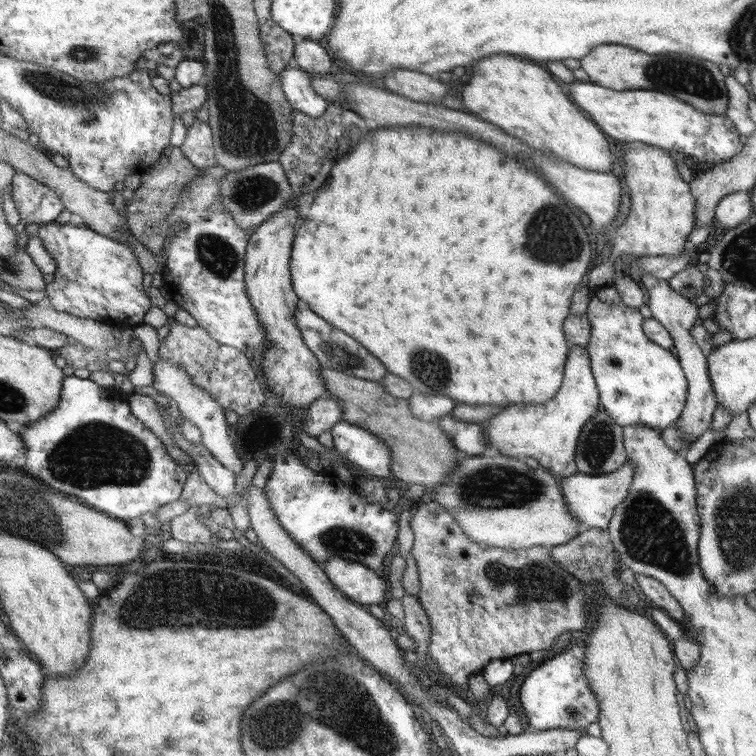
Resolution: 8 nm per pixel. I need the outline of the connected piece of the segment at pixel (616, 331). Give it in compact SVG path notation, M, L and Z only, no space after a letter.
M613 286L593 289L588 302L590 340L586 344L591 368L599 388L600 403L620 426L644 424L663 429L678 422L686 407L686 384L680 360L656 344L643 330L642 310L624 304Z

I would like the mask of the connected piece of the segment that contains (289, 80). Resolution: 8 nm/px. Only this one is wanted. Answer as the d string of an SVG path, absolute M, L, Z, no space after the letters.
M294 61L288 63L280 73L283 92L292 108L308 116L319 118L327 111L328 99L320 96L312 88L312 80L310 73L300 69L298 63Z

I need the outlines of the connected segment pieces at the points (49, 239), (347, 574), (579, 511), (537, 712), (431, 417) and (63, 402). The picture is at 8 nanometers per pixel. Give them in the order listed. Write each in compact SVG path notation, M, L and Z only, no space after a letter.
M76 219L65 224L44 223L38 228L37 236L58 265L53 274L54 281L46 288L47 304L52 308L72 316L98 320L114 327L133 327L144 320L144 314L152 308L153 304L151 297L146 296L142 288L144 272L142 272L136 252L130 246L94 232Z
M328 557L322 566L337 590L360 605L380 605L386 600L386 582L367 565L345 559Z
M628 462L612 473L586 475L578 472L576 475L563 478L561 489L569 506L568 511L579 520L581 532L589 529L607 530L615 509L628 497L633 480L635 480L635 466Z
M574 642L570 648L547 657L548 660L542 666L538 666L526 676L516 708L525 719L525 724L528 726L532 724L534 729L538 730L560 728L585 732L592 722L597 722L600 702L584 675L584 656L586 656L584 644Z
M415 391L410 398L412 415L420 420L435 422L436 420L450 415L450 412L456 401L450 397L441 394L429 395Z
M75 375L64 378L60 403L48 416L24 426L19 431L26 445L27 460L22 471L29 476L44 480L55 492L82 500L88 507L98 509L122 521L128 521L142 514L157 514L168 502L181 498L187 473L166 451L166 445L146 425L136 418L125 395L118 390L106 392L91 379Z

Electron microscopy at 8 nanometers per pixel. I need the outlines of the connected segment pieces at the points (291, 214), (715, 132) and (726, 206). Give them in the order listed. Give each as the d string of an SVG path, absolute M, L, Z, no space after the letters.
M294 198L290 199L280 211L272 215L266 222L255 228L251 235L251 242L247 244L247 268L246 280L248 297L252 300L252 305L256 308L258 319L264 327L264 335L266 335L266 345L264 348L263 359L261 360L262 370L265 382L272 391L280 399L286 401L292 407L306 409L310 403L314 403L320 397L326 394L326 381L320 375L320 360L312 353L308 347L306 340L302 336L302 331L296 325L296 306L298 306L299 296L294 289L294 283L291 280L291 250L292 244L296 238L296 230L294 224L301 223L302 218L300 212L294 207Z
M592 81L587 82L571 82L568 83L568 91L572 93L572 99L580 108L584 108L584 112L592 118L608 136L616 138L616 140L624 140L628 144L650 144L662 150L674 150L685 154L687 158L698 160L698 162L721 163L732 159L744 144L740 141L740 133L736 129L735 124L728 117L716 114L708 114L700 112L696 107L680 100L680 97L668 96L664 92L654 92L654 90L626 90L624 92L619 89L606 88L604 85L598 85Z
M732 192L718 202L714 223L725 230L740 226L754 212L751 194L747 192Z

